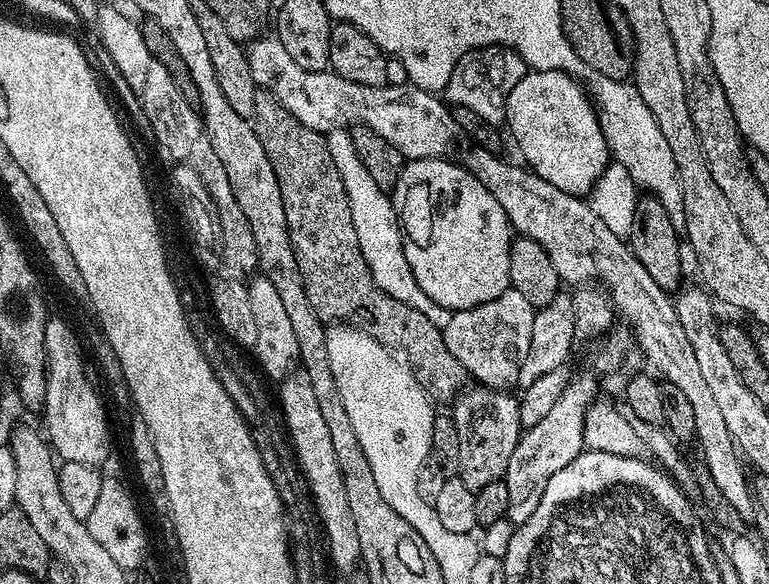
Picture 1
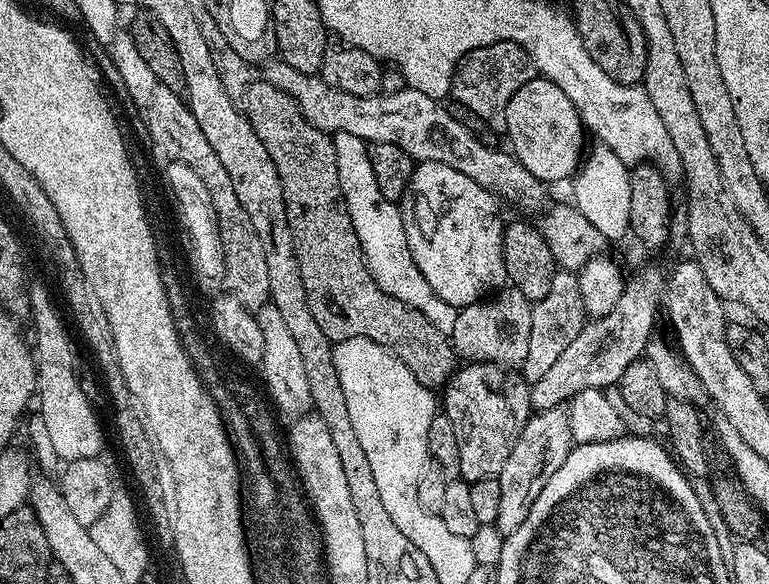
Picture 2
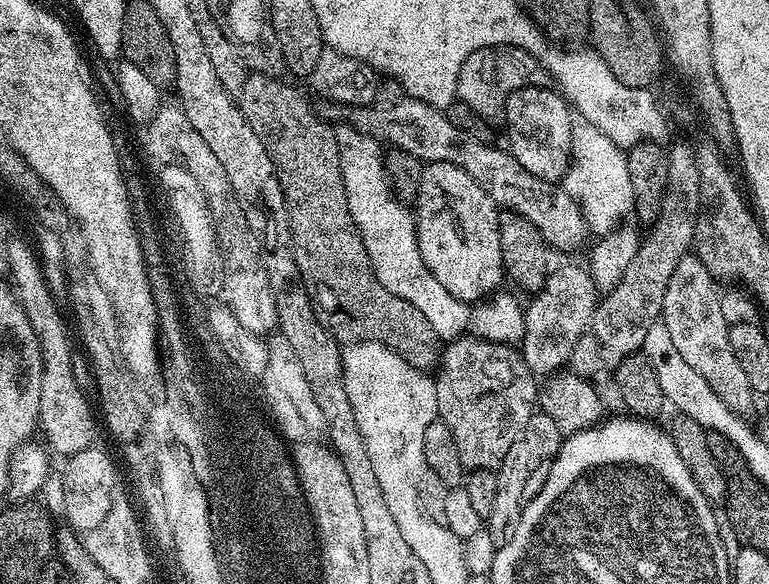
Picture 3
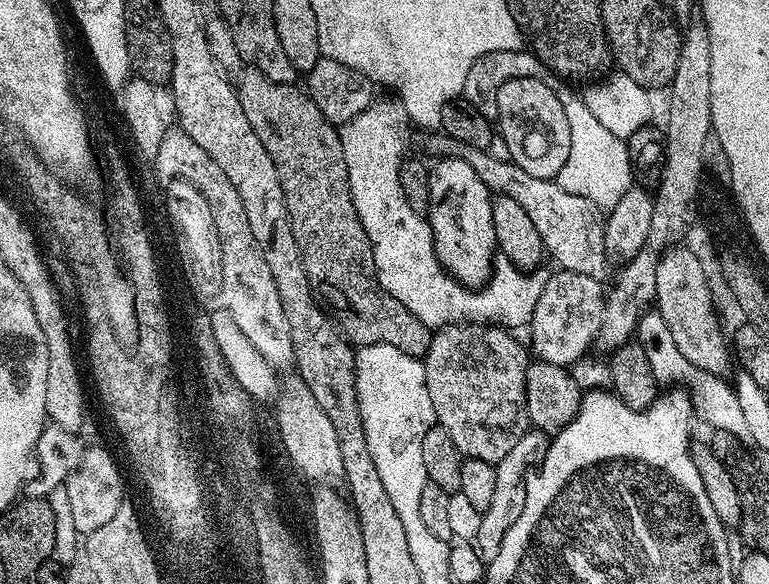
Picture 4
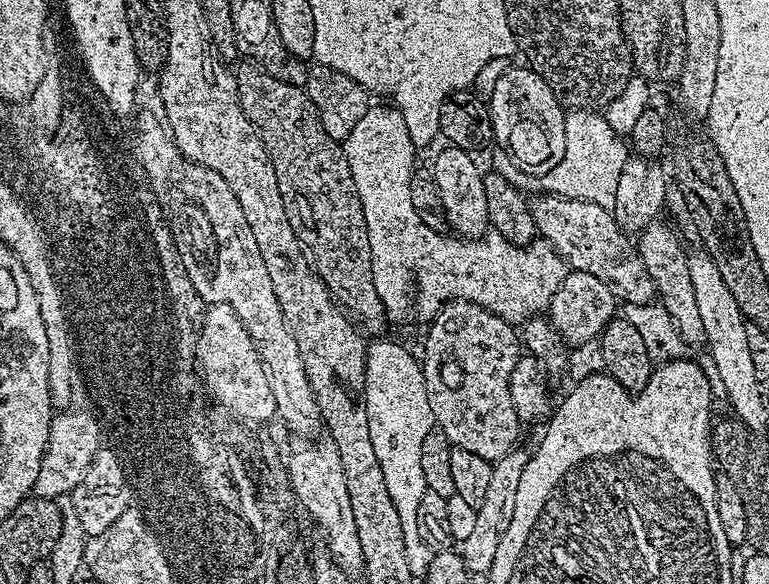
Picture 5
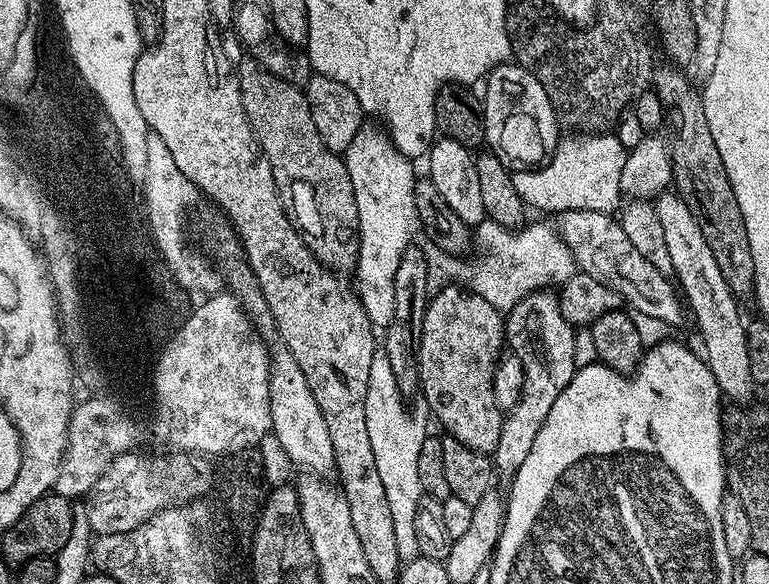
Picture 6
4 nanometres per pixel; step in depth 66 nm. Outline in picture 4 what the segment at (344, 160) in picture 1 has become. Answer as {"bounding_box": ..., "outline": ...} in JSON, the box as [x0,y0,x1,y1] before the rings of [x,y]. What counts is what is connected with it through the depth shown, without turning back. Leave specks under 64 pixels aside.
{"bounding_box":[338,106,549,330],"outline":[[[373,106],[358,114],[358,118],[350,118],[350,122],[339,125],[338,128],[342,154],[346,158],[350,194],[354,198],[354,210],[358,210],[358,218],[366,230],[366,238],[370,238],[378,282],[387,292],[394,294],[394,298],[398,298],[398,302],[402,302],[402,306],[406,306],[406,310],[410,310],[410,314],[414,314],[418,322],[433,330],[461,322],[495,322],[503,326],[508,320],[520,320],[525,326],[531,325],[534,306],[538,306],[538,298],[542,298],[542,290],[549,278],[547,271],[525,271],[500,254],[492,265],[491,280],[483,288],[467,288],[465,284],[458,283],[442,266],[436,253],[432,227],[421,213],[412,209],[410,202],[406,202],[406,194],[402,190],[400,167],[406,159],[404,139],[408,136],[404,124],[406,125],[406,117],[399,107]]]}

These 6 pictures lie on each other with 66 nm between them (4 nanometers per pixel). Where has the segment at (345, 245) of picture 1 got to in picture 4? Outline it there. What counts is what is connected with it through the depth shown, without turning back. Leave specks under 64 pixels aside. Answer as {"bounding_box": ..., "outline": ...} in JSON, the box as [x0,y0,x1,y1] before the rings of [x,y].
{"bounding_box":[234,66,433,358],"outline":[[[251,66],[245,67],[238,79],[234,87],[242,114],[246,114],[246,122],[254,126],[258,142],[266,146],[266,154],[270,154],[274,170],[278,170],[288,220],[292,223],[308,280],[330,309],[341,333],[356,346],[398,346],[398,350],[406,354],[423,358],[430,350],[433,329],[418,322],[418,318],[378,282],[370,238],[366,238],[358,210],[354,210],[337,125],[331,124],[322,110],[314,106],[303,87],[270,82],[266,74]]]}

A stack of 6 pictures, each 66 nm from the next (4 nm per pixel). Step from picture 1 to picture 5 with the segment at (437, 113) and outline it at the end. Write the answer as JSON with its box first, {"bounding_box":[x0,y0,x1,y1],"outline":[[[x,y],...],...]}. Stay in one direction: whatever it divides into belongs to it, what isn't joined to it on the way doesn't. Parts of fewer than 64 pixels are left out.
{"bounding_box":[531,194,657,304],"outline":[[[540,194],[537,200],[531,201],[531,206],[537,233],[550,246],[554,246],[556,253],[564,259],[571,271],[594,274],[594,278],[606,282],[606,286],[610,286],[613,294],[624,304],[651,304],[657,299],[656,286],[644,269],[635,243],[618,226],[605,205]]]}

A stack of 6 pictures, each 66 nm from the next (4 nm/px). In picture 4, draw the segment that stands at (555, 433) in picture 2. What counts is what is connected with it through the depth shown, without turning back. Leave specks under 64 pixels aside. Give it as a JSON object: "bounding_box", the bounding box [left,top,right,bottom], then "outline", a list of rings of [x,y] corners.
{"bounding_box":[474,430,550,562],"outline":[[[529,430],[514,442],[510,454],[502,458],[496,465],[494,478],[494,495],[490,506],[480,513],[480,525],[474,541],[474,547],[480,554],[480,559],[490,562],[498,558],[498,550],[502,550],[502,538],[506,538],[506,530],[518,522],[518,514],[522,514],[522,506],[526,506],[526,482],[530,473],[546,458],[550,443],[549,433],[539,430]]]}

